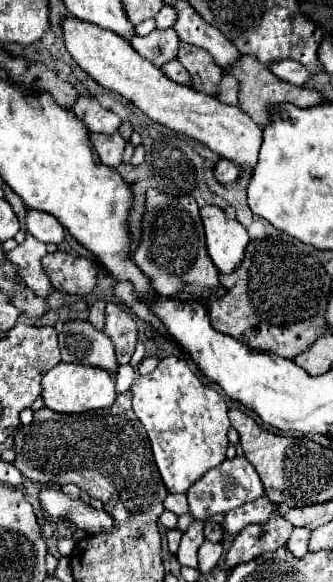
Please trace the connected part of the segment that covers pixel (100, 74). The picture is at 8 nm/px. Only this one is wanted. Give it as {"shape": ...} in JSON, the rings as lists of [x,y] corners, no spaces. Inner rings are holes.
{"shape":[[[68,17],[62,23],[62,31],[68,53],[98,85],[120,93],[152,121],[204,143],[216,155],[232,161],[238,167],[244,167],[250,173],[254,171],[262,143],[262,127],[252,123],[252,119],[248,119],[240,107],[224,105],[192,87],[172,83],[172,79],[168,79],[162,69],[140,57],[132,45],[114,31],[100,29],[92,23],[82,23],[74,17]]]}

